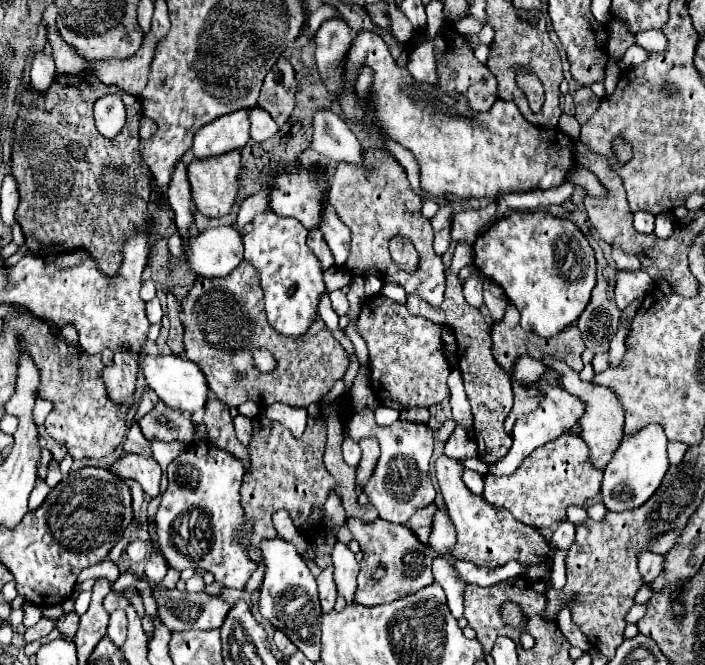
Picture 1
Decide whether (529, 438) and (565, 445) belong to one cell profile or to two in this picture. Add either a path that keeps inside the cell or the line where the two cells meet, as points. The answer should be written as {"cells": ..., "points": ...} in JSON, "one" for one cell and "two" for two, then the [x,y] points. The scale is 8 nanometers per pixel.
{"cells":"two","points":[[490,473],[496,476],[513,474],[536,448],[544,446],[550,440],[555,440],[558,436],[564,434],[580,436]]}

